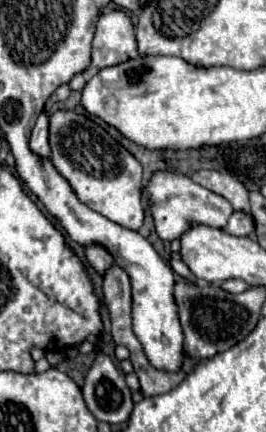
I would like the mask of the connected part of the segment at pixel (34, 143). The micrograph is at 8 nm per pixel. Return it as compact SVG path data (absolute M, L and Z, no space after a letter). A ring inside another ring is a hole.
M40 114L40 118L36 120L36 126L32 128L30 150L36 156L40 156L40 158L48 158L50 156L50 146L48 146L48 116L46 114Z

